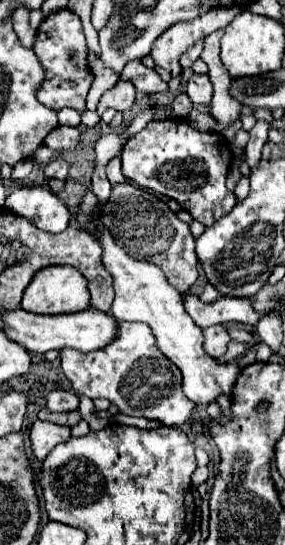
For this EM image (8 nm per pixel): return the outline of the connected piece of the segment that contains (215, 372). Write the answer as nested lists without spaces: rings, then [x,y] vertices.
[[[101,208],[93,210],[89,214],[89,222],[93,230],[89,232],[95,240],[101,242],[103,248],[103,266],[113,278],[113,290],[115,290],[115,300],[111,306],[111,314],[117,320],[133,320],[133,322],[145,322],[151,332],[155,334],[155,344],[157,348],[181,370],[183,374],[183,392],[185,396],[195,402],[197,406],[211,404],[219,394],[231,396],[231,388],[239,376],[239,366],[229,362],[229,364],[217,364],[215,358],[207,356],[203,352],[203,332],[191,316],[183,308],[183,294],[175,290],[163,270],[151,262],[141,262],[131,258],[125,250],[121,250],[115,240],[111,238],[111,232],[103,226],[101,222]]]

